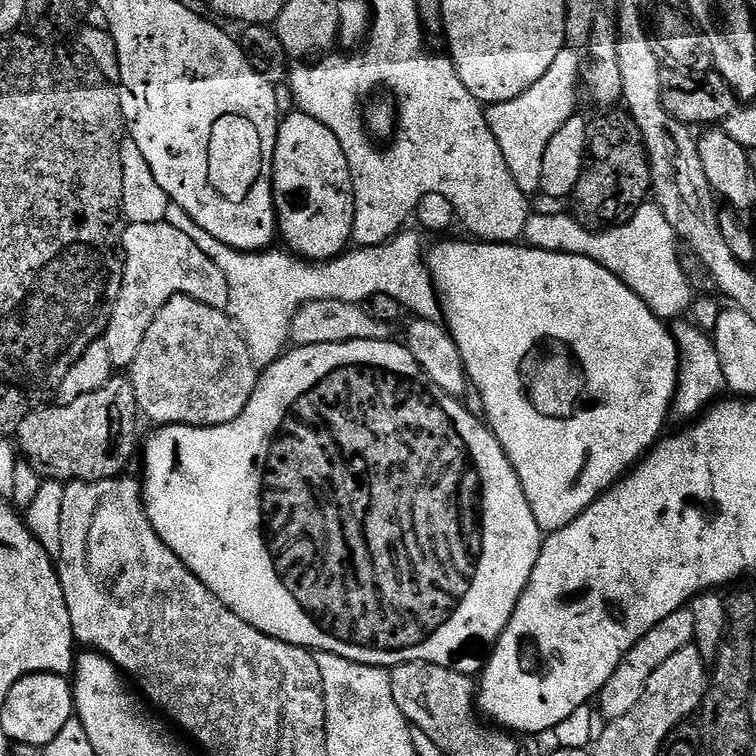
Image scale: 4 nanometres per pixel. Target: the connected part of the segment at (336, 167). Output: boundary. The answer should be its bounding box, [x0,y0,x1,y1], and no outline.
[272,110,354,262]

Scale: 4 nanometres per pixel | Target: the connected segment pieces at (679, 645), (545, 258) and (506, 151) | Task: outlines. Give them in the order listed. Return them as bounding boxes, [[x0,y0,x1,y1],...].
[[598,606,695,721],[426,240,680,533],[485,46,582,196]]

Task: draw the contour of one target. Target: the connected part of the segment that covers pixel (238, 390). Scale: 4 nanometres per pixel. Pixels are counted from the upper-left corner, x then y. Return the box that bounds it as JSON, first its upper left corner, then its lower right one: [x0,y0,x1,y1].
[130,296,258,428]

